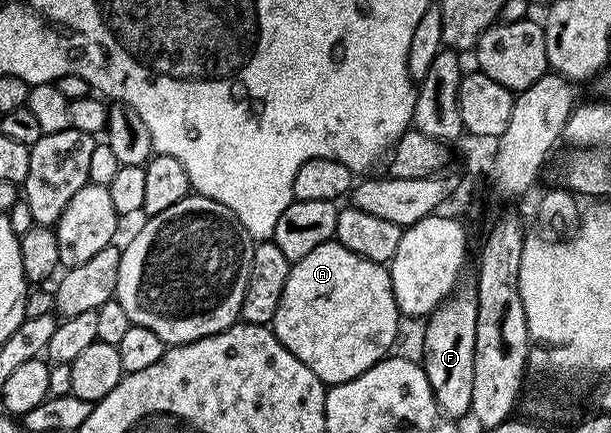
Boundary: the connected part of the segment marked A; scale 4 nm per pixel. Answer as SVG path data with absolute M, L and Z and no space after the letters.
M330 240L312 248L302 259L294 261L289 267L287 284L283 284L283 296L279 296L279 308L271 329L276 338L319 380L329 386L351 380L390 353L393 341L397 338L397 318L399 311L393 295L393 285L388 269L382 263L372 262L347 248L341 242Z

